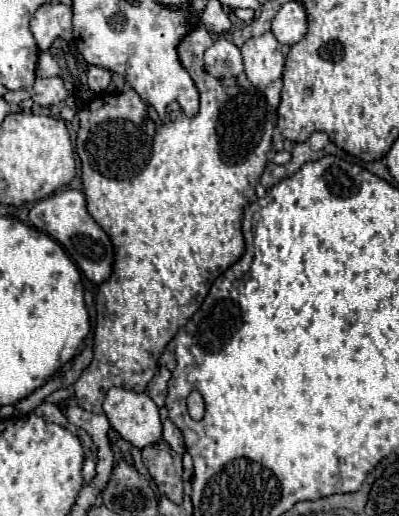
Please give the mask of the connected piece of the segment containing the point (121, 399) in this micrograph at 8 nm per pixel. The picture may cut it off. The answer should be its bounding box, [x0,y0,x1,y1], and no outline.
[104,388,162,448]

